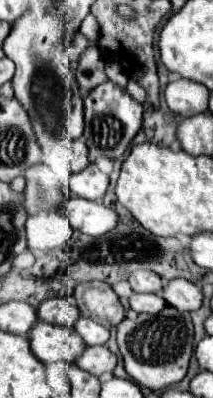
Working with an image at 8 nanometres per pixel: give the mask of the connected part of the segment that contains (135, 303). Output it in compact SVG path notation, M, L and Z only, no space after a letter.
M133 292L129 298L129 306L135 312L147 312L147 314L157 314L163 306L165 300L159 294L141 294L141 292Z

